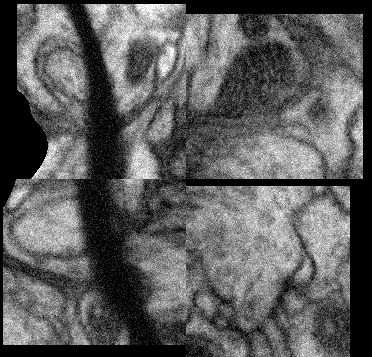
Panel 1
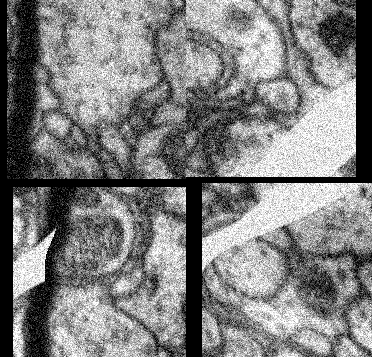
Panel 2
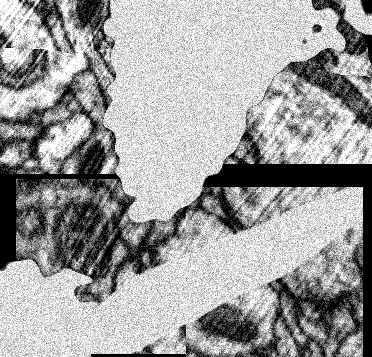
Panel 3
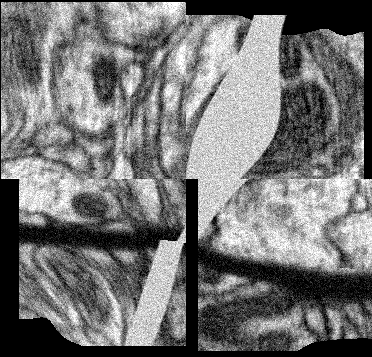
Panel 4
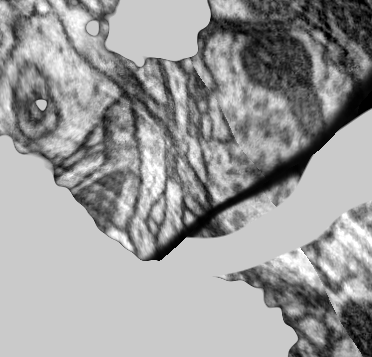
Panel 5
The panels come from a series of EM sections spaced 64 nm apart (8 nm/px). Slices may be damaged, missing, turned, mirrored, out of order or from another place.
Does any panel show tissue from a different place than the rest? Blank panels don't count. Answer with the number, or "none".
none

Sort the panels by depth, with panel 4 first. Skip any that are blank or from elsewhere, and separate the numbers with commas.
4, 1, 2, 3, 5

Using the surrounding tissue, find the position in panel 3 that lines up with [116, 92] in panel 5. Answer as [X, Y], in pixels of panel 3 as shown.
[84, 62]

